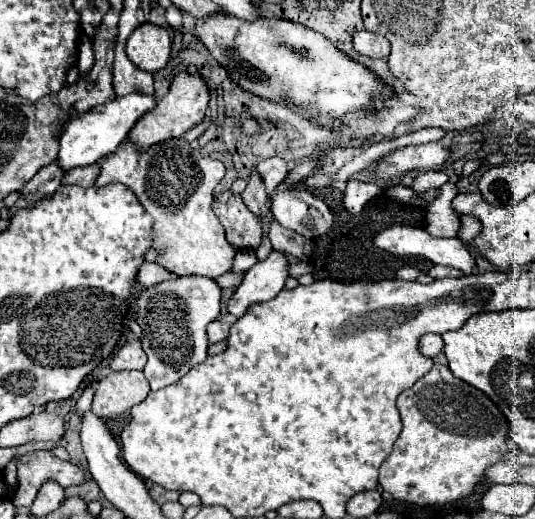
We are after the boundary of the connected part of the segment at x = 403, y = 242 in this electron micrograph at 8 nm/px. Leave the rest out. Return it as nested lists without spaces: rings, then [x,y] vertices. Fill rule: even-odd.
[[[396,226],[380,232],[374,244],[396,256],[422,256],[434,264],[450,266],[462,274],[470,274],[476,260],[458,238],[434,238],[422,228]]]

